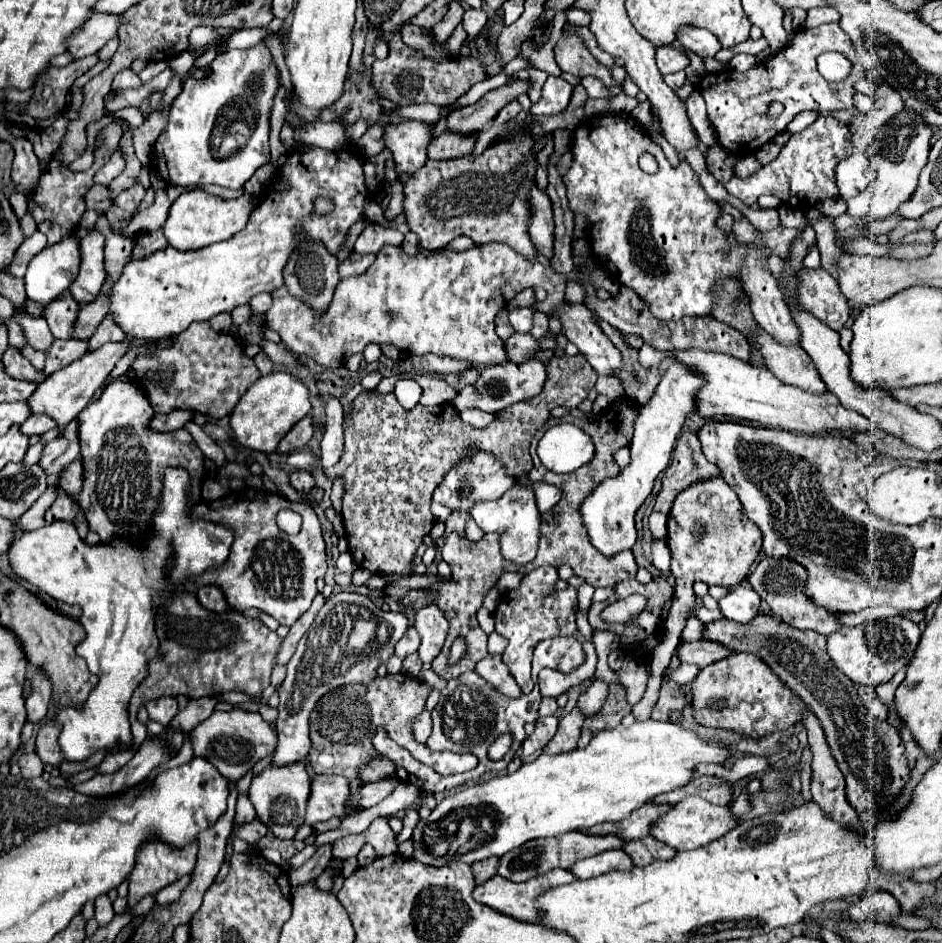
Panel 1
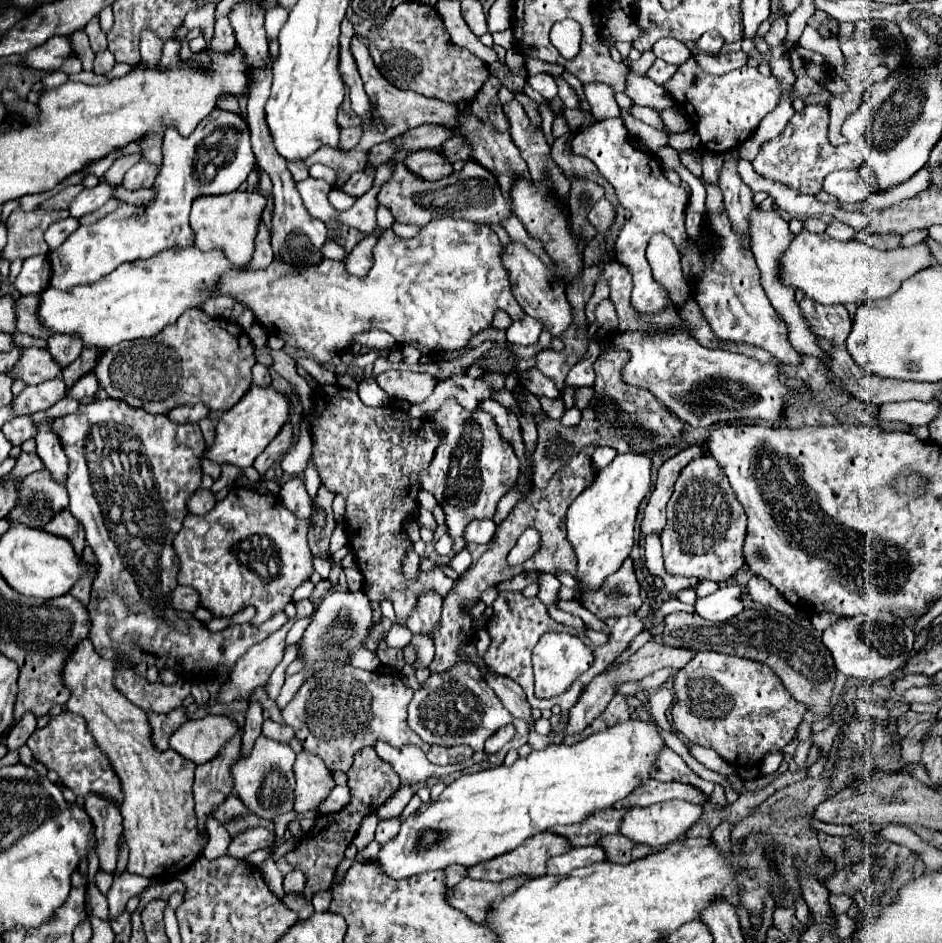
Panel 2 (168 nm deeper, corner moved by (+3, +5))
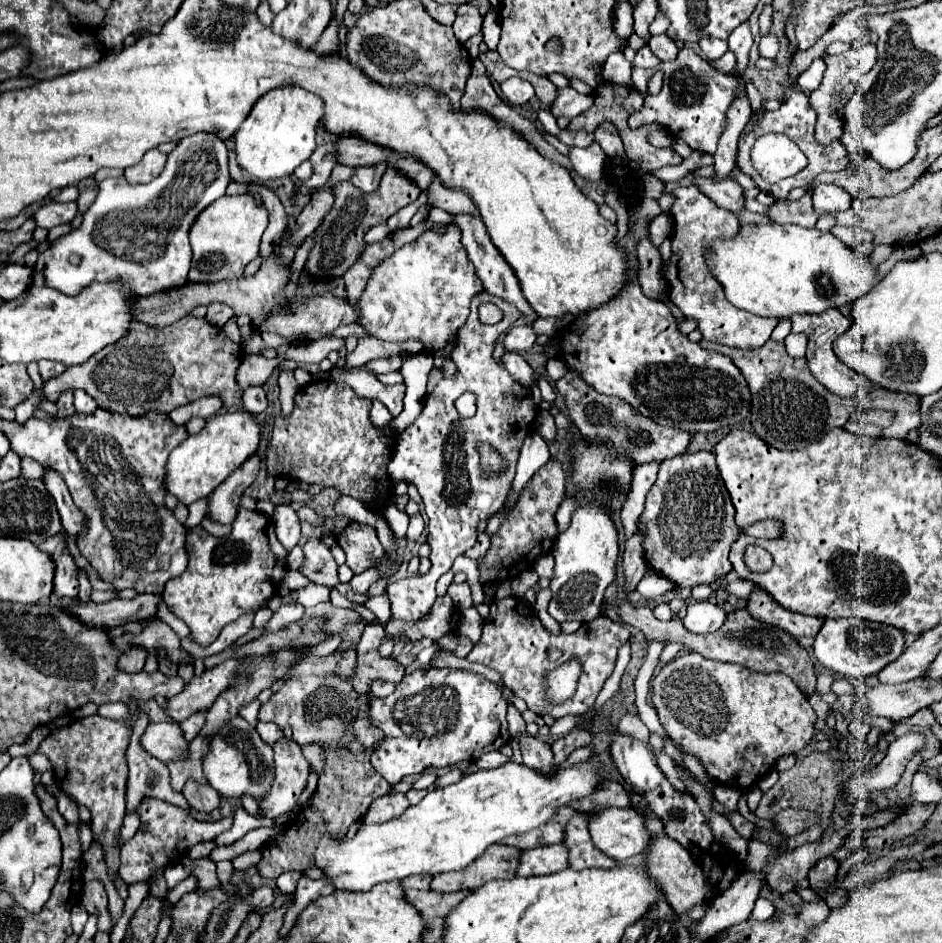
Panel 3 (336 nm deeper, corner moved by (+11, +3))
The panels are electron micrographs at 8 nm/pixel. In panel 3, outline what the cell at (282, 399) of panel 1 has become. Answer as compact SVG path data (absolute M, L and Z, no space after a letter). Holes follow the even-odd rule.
M226 412L226 414L218 414L214 418L208 418L206 426L198 434L188 436L182 444L178 444L170 452L168 462L166 462L166 474L164 474L164 488L166 488L166 492L174 494L178 498L178 504L184 504L184 506L190 506L192 502L210 496L216 490L218 484L222 484L238 466L242 466L256 452L258 440L260 440L260 426L258 426L258 422L254 420L252 414L246 414L246 412Z

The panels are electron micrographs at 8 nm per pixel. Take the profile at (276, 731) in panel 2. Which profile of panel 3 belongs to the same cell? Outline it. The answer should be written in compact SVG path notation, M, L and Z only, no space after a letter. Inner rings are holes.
M255 699L250 704L242 707L239 710L239 715L245 719L251 726L256 726L258 722L258 712L260 709L261 703L258 699Z

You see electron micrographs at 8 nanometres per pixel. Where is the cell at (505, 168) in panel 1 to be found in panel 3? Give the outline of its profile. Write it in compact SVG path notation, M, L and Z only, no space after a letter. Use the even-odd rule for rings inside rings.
M380 162L380 164L374 164L374 166L360 166L354 170L350 182L360 188L362 192L370 192L374 188L378 188L378 182L382 178L386 170L386 162Z

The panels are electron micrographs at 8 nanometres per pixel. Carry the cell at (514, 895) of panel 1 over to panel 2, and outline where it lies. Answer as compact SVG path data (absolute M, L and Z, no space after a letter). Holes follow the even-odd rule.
M514 876L514 878L502 880L502 882L464 878L460 884L456 884L448 892L448 900L454 908L466 912L466 916L470 916L472 920L484 922L486 916L490 914L490 906L494 904L494 900L510 896L526 880L530 880L530 878L528 876Z

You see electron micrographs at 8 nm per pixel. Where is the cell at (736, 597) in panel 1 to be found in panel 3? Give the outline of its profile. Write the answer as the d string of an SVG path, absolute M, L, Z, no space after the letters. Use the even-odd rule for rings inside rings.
M692 602L688 606L688 614L682 620L684 628L694 632L694 634L706 634L706 632L714 632L722 626L726 618L726 612L712 602Z

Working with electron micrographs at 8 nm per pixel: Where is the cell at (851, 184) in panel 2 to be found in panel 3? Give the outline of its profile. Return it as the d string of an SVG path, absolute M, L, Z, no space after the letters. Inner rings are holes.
M820 184L812 194L812 206L816 212L838 212L848 210L852 198L844 194L840 186Z

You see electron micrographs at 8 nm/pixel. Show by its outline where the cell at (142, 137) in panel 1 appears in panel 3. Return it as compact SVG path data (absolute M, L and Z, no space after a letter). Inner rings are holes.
M85 187L80 191L79 198L77 200L78 214L85 213L90 207L90 204L95 200L97 189Z

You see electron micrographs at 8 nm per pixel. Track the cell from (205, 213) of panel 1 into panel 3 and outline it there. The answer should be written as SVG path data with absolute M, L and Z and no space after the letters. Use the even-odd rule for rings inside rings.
M252 194L224 196L208 206L190 230L190 242L194 250L192 268L188 274L190 284L218 284L238 280L244 268L258 256L262 232L268 226L268 210Z

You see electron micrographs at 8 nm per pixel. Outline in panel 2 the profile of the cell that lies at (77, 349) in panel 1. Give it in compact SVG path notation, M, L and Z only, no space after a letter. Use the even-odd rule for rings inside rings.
M26 348L12 370L12 376L22 378L26 384L40 384L60 374L62 374L62 368L50 356L48 348Z

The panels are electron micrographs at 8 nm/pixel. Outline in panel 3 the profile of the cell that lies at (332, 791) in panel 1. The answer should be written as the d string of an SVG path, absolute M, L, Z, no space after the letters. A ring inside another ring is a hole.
M280 738L274 746L274 782L258 806L262 818L278 818L292 810L306 788L308 760L302 756L302 748L288 738Z

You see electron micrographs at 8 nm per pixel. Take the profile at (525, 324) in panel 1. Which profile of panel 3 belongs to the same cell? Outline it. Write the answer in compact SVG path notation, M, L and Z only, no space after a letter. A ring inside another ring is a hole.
M514 326L504 336L504 348L510 352L528 352L534 348L536 334L530 326Z

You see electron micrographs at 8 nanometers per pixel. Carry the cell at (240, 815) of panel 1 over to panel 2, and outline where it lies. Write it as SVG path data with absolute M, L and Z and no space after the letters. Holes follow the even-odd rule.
M250 699L249 702L250 706L246 712L244 733L242 735L241 755L243 756L249 754L252 750L255 740L261 734L264 722L261 704L255 699Z

